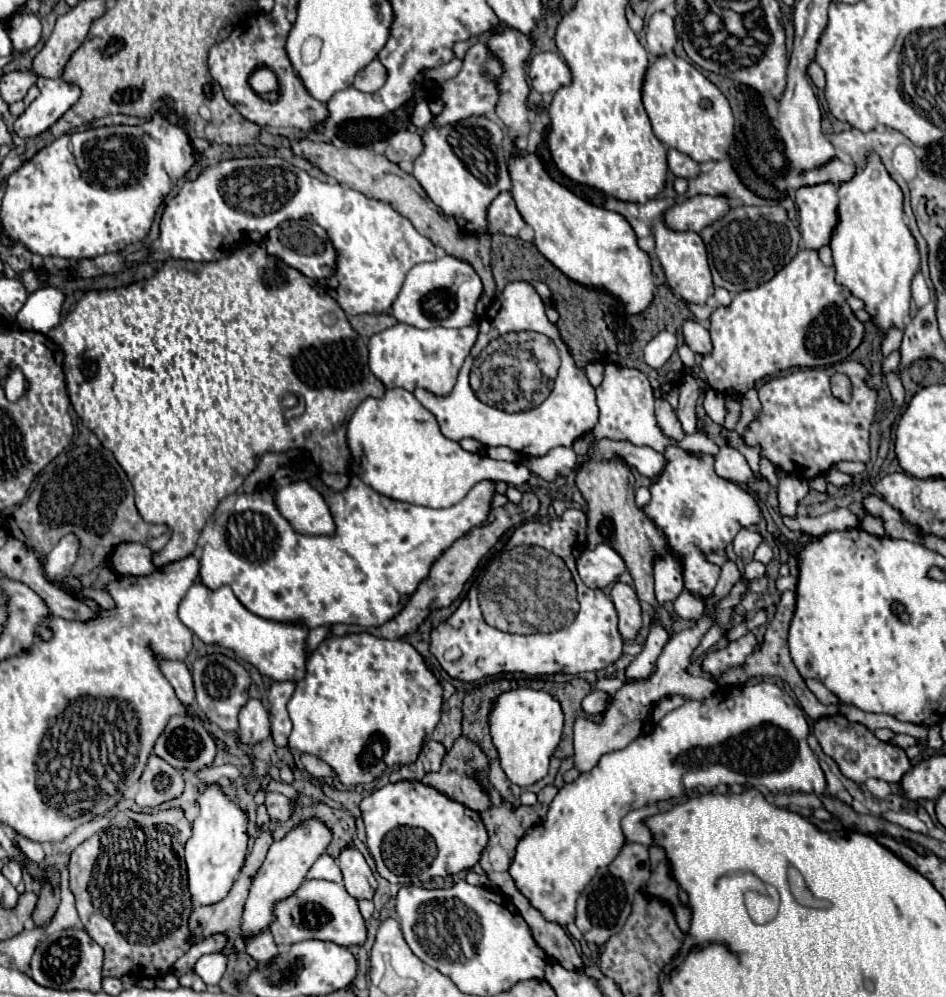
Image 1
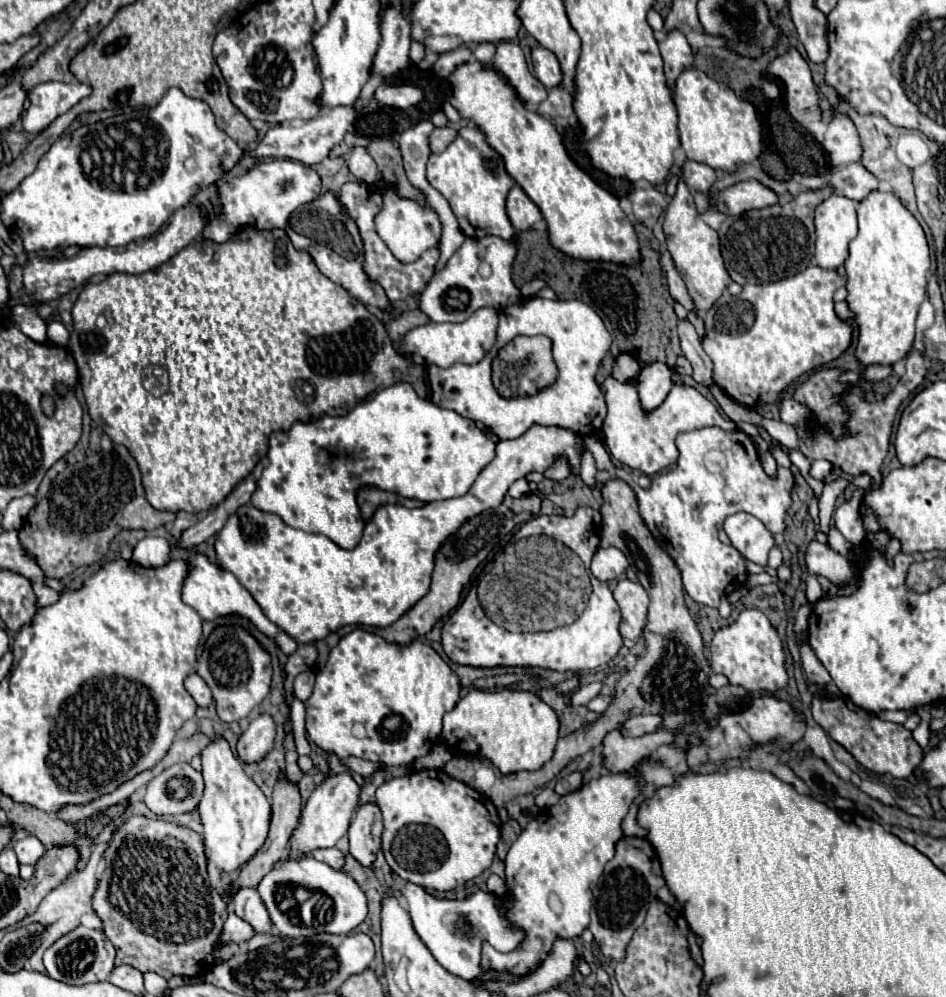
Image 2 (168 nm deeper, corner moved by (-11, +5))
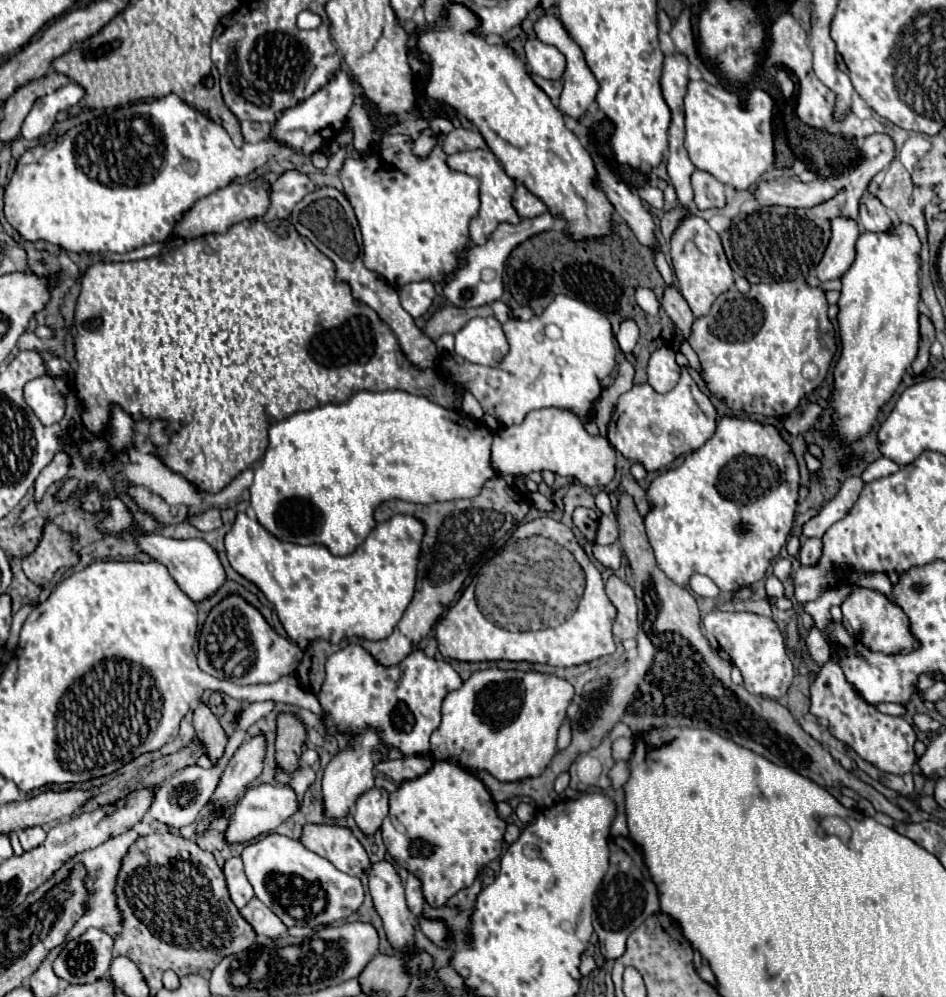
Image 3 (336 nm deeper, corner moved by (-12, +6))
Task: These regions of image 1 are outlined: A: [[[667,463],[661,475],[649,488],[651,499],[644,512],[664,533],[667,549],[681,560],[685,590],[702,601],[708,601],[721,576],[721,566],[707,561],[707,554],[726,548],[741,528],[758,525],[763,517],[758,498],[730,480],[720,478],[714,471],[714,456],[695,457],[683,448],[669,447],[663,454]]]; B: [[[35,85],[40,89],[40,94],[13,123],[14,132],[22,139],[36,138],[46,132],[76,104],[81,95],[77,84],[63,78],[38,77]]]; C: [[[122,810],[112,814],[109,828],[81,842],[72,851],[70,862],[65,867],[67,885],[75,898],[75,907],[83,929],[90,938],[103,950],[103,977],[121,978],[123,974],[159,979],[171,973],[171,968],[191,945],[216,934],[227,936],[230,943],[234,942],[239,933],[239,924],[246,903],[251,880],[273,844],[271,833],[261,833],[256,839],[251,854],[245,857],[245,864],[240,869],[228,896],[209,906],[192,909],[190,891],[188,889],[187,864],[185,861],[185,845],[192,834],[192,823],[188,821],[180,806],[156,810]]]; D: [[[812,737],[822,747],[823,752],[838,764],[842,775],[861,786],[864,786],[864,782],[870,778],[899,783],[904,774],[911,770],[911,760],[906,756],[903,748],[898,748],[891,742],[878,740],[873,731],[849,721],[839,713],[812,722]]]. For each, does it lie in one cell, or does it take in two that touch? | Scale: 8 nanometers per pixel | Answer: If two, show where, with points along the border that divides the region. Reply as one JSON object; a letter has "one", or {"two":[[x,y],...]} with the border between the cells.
{"A":"one","B":"one","C":{"two":[[193,909],[188,916],[187,924],[189,932],[188,942],[190,945]]},"D":"one"}

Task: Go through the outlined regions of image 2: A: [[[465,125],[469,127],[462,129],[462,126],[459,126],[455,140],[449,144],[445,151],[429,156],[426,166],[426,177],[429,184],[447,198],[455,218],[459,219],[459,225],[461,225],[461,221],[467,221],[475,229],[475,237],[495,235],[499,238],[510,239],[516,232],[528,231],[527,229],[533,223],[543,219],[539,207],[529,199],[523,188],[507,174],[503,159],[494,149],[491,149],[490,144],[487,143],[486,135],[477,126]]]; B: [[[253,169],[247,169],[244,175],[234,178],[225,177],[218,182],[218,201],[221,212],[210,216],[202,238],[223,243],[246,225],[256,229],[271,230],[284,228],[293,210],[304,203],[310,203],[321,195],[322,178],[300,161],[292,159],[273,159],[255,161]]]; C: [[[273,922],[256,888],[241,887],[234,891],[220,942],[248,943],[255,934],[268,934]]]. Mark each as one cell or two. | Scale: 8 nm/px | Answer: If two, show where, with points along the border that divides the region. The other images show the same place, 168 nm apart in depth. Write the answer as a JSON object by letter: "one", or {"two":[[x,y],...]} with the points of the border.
{"A":{"two":[[515,183],[506,194],[505,210],[512,227],[516,231]]},"B":"one","C":{"two":[[230,909],[246,920],[256,933]]}}

